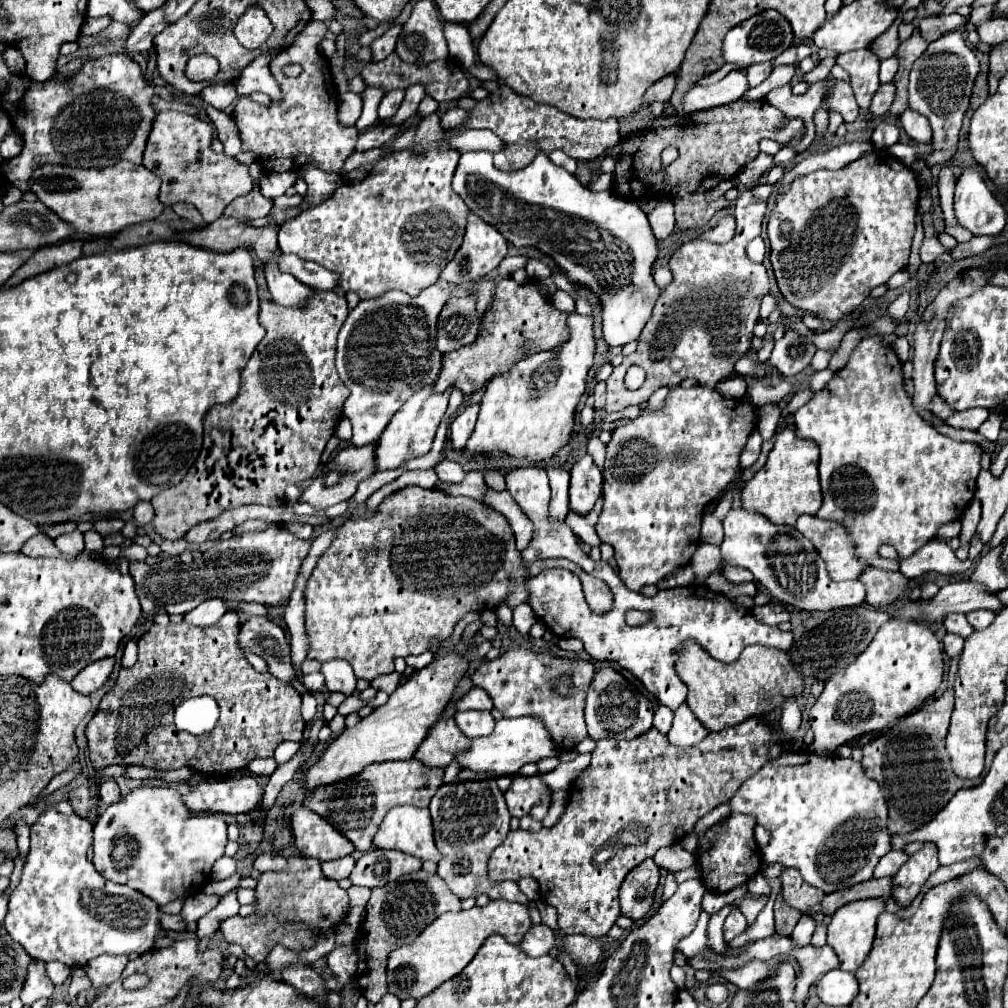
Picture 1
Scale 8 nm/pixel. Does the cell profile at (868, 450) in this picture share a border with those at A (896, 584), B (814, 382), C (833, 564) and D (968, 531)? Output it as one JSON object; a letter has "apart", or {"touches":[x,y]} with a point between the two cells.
{"A":{"touches":[883,569]},"B":{"touches":[826,382]},"C":{"touches":[850,536]},"D":{"touches":[966,507]}}

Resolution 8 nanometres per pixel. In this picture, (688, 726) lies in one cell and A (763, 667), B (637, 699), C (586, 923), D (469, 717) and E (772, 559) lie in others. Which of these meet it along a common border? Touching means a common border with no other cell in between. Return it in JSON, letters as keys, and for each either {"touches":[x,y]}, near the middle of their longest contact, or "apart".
{"A":{"touches":[696,717]},"B":"apart","C":{"touches":[685,746]},"D":"apart","E":"apart"}

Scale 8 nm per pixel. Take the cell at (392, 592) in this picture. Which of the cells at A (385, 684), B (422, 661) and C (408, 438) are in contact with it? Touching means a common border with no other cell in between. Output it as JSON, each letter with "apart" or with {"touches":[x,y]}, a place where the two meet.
{"A":{"touches":[382,675]},"B":{"touches":[416,655]},"C":"apart"}

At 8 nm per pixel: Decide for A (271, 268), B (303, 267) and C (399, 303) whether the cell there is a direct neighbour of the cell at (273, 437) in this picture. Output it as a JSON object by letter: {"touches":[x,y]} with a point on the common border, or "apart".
{"A":{"touches":[291,304]},"B":{"touches":[325,289]},"C":{"touches":[335,365]}}

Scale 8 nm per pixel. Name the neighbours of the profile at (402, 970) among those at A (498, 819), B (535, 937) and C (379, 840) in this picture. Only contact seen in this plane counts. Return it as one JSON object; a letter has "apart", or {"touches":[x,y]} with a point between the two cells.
{"A":{"touches":[510,901]},"B":{"touches":[524,933]},"C":"apart"}

